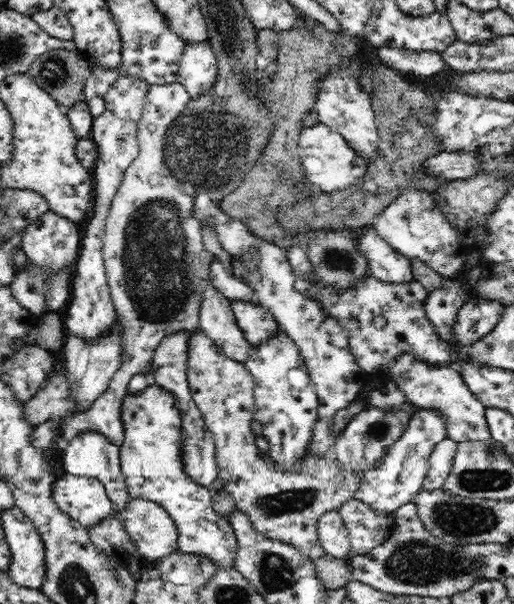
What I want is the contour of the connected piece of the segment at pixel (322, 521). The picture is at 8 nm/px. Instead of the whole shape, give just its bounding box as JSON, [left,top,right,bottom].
[317,510,352,560]

